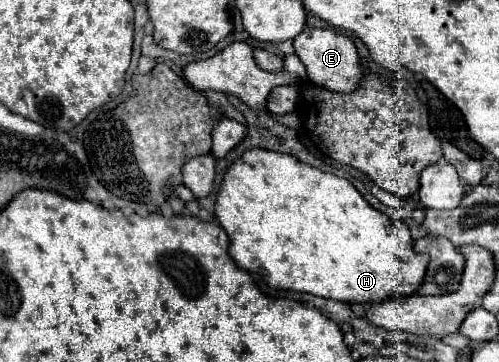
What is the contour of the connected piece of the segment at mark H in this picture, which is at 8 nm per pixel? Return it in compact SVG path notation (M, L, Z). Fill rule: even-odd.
M251 148L243 156L239 156L233 164L227 166L227 170L223 174L223 180L221 180L221 186L219 186L219 192L215 196L215 218L229 236L229 256L237 264L237 268L259 276L269 288L309 292L313 296L331 298L331 300L339 300L339 302L361 302L361 304L381 302L381 300L385 300L387 296L393 296L393 294L411 296L419 288L419 282L423 280L425 268L427 268L427 262L429 262L429 256L413 252L413 242L411 242L411 234L409 234L407 224L401 222L401 220L393 222L389 216L371 208L349 180L339 178L335 174L329 174L329 172L323 172L319 168L313 168L313 166L297 160L295 156L279 154L279 152L263 150L263 148Z

